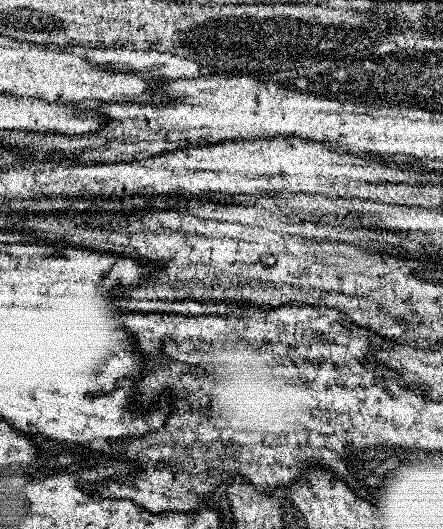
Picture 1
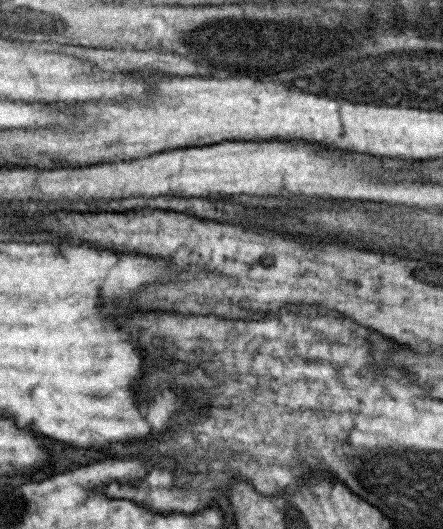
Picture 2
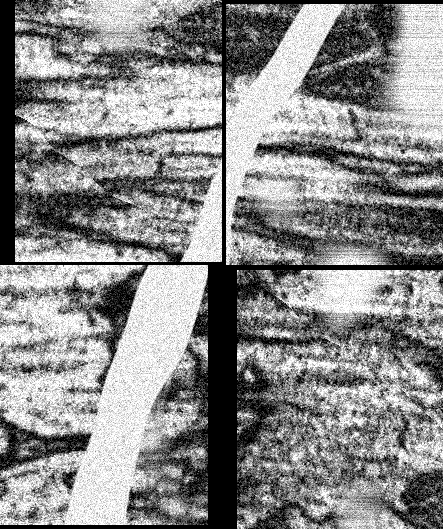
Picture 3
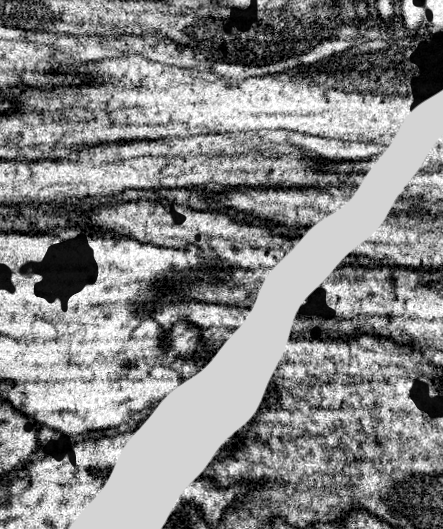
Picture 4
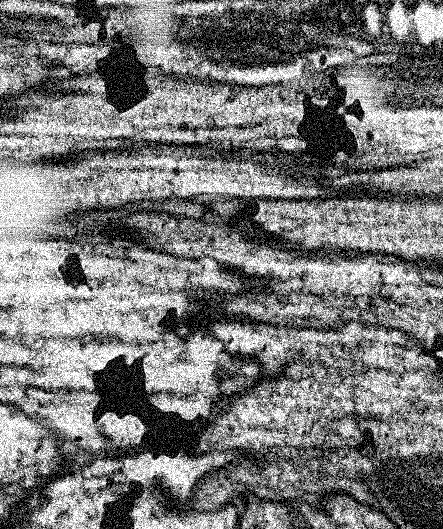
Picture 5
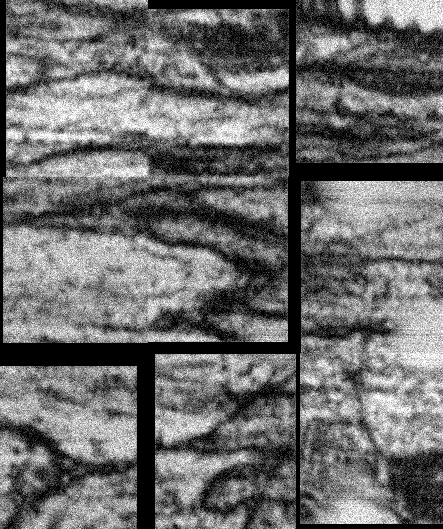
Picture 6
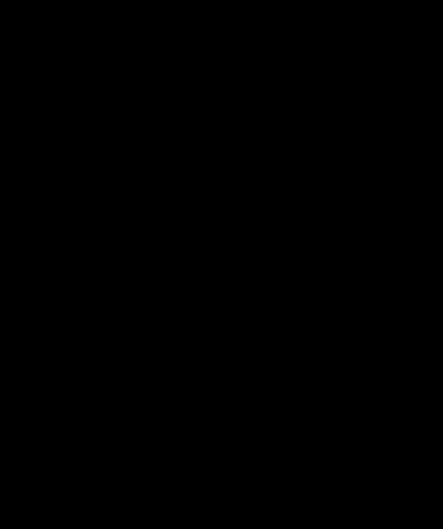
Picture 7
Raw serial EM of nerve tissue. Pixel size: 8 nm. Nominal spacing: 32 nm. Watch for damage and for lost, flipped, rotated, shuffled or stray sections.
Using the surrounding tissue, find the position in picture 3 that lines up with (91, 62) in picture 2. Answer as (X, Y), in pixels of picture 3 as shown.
(75, 43)

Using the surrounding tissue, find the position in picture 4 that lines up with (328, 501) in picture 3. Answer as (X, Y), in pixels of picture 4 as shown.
(309, 506)

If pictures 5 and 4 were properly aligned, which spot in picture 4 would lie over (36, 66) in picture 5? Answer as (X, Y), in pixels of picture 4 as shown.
(23, 54)

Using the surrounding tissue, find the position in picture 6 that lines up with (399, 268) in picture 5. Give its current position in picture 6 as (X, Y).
(404, 273)

